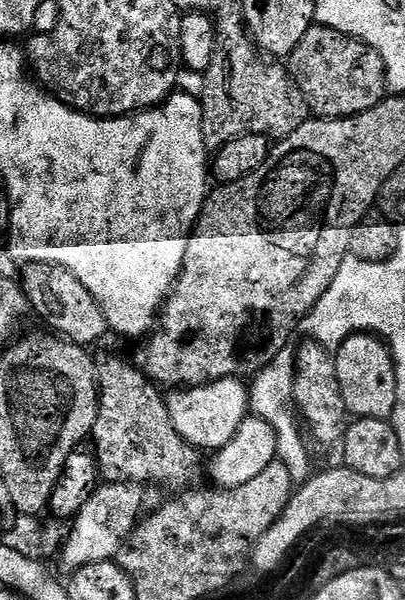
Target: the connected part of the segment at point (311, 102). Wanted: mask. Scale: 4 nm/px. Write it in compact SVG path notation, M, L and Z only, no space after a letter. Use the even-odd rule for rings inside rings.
M313 24L299 39L299 47L287 58L289 74L295 79L303 99L309 105L310 114L317 119L350 117L363 111L371 111L387 96L385 64L366 41L335 31L326 25Z

